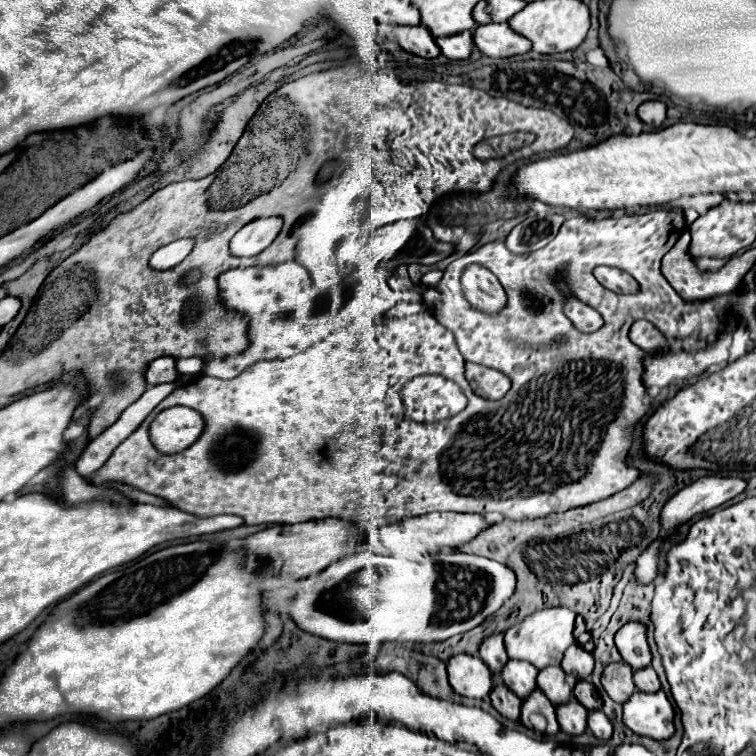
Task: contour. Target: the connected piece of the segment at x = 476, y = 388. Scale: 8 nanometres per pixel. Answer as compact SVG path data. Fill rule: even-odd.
M465 362L465 378L477 396L489 400L503 398L511 388L511 380L503 372L487 368L483 364Z

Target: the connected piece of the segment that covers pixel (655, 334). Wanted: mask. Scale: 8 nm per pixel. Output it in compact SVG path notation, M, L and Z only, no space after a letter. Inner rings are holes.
M646 320L636 321L630 329L629 337L634 344L650 354L670 349L670 344L662 333Z

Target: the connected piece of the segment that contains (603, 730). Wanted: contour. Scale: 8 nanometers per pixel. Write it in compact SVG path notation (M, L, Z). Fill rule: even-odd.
M589 712L589 720L587 720L587 728L599 738L599 740L609 740L611 738L611 722L607 720L607 716L603 712Z

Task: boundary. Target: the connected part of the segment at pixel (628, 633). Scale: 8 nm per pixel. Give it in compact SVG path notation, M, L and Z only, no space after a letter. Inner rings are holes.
M627 622L617 634L615 634L615 646L619 648L623 660L633 668L645 668L651 664L651 650L647 644L645 626L641 622Z

